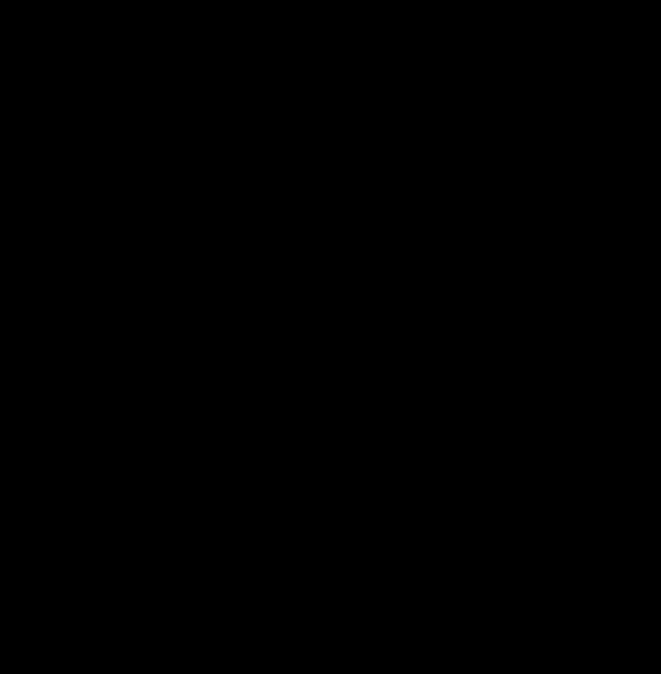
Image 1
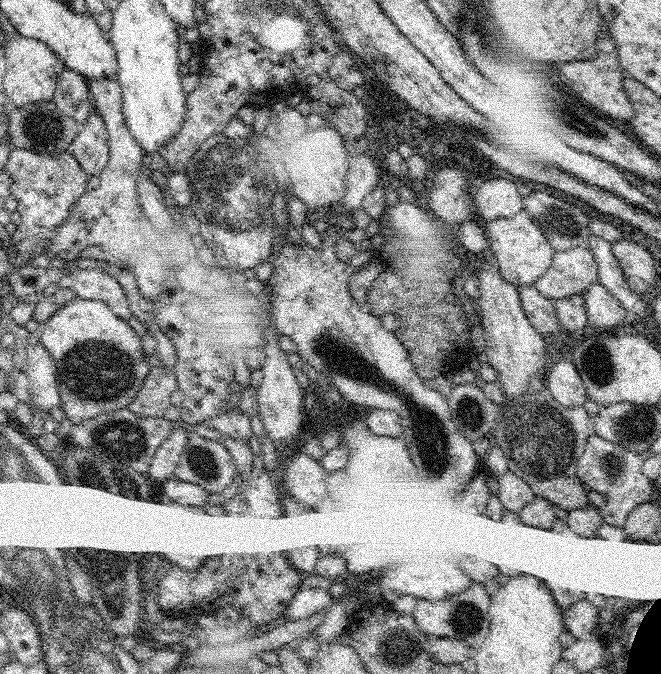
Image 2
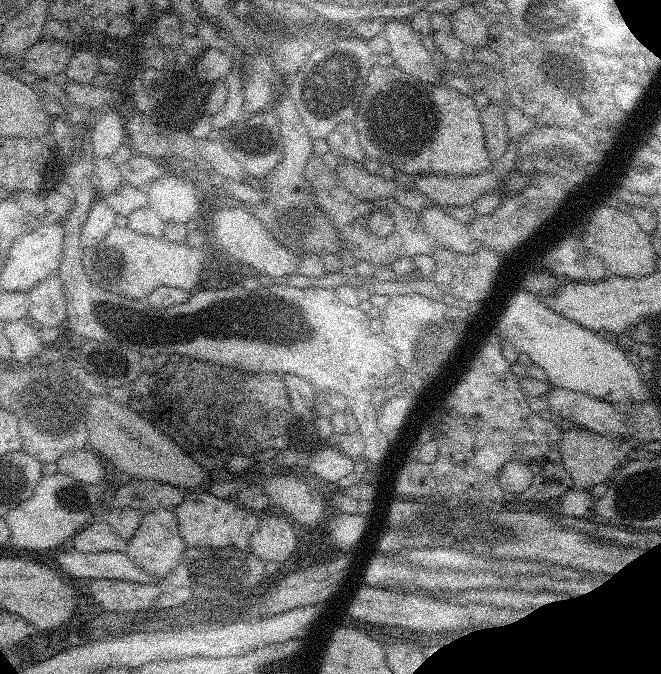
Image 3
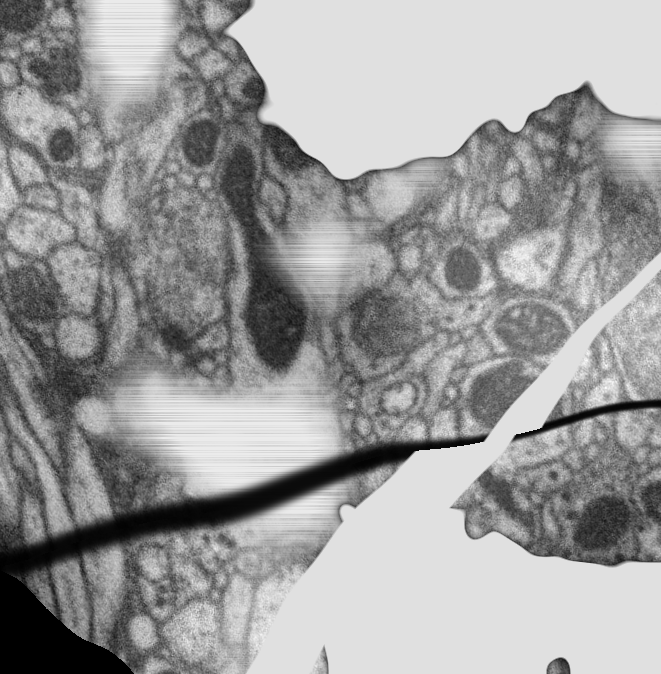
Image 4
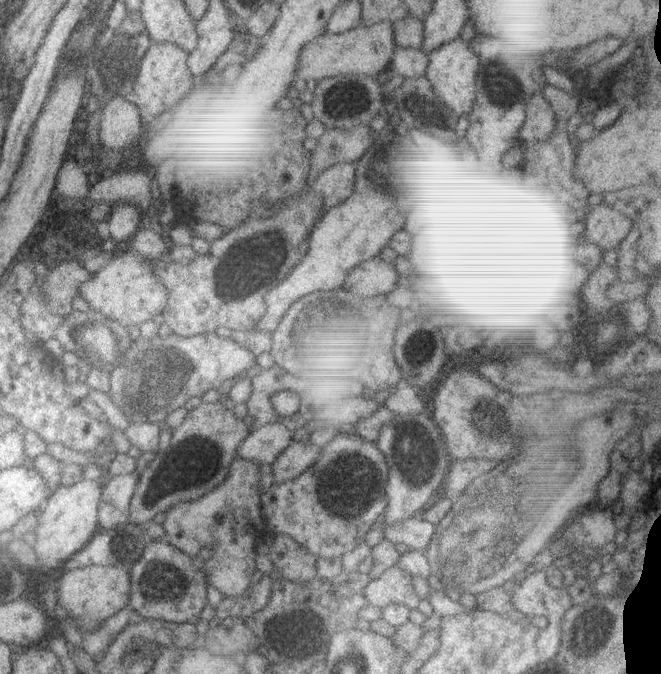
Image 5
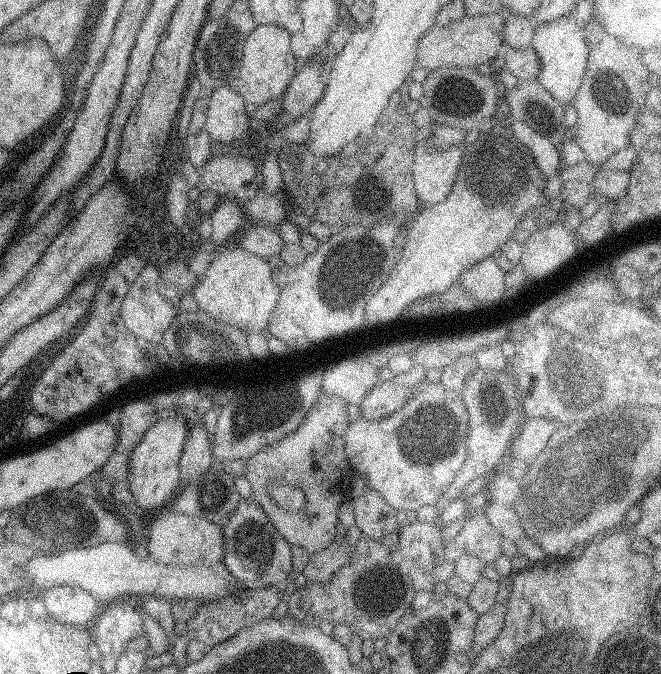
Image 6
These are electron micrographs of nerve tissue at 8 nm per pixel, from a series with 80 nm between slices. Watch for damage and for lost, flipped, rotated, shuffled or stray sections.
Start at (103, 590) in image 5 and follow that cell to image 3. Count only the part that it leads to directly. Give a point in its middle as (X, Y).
(615, 239)

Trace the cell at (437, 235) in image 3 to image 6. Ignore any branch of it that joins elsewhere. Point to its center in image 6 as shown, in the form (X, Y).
(349, 380)

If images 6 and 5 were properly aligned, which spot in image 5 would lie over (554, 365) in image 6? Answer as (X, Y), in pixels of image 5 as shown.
(474, 415)

